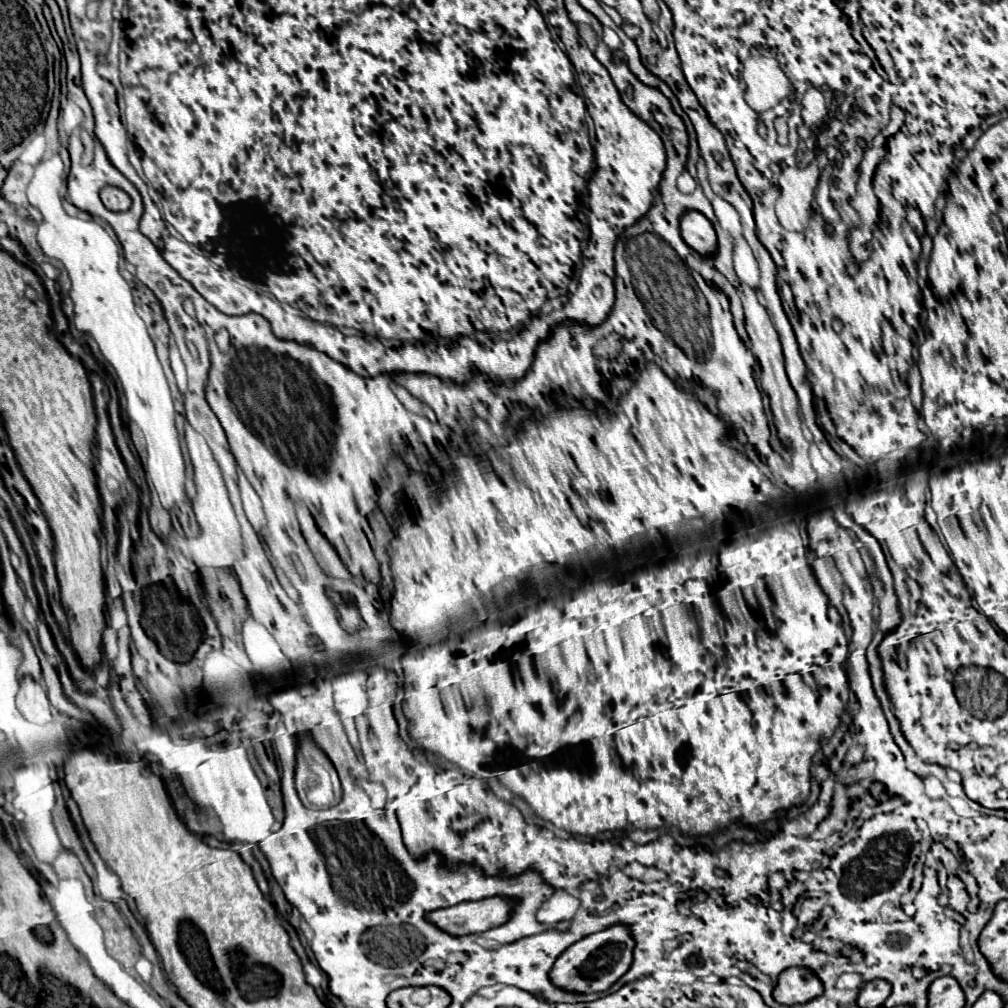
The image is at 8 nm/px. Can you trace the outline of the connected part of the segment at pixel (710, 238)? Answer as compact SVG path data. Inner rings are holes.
M694 210L684 212L680 218L680 230L684 242L700 256L712 256L708 252L716 252L716 232L704 214Z

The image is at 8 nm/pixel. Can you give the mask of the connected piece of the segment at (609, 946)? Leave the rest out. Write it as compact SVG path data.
M614 924L606 930L590 934L580 942L572 944L554 964L550 978L554 984L576 990L576 992L604 992L608 990L620 976L628 972L634 958L634 938L626 924Z

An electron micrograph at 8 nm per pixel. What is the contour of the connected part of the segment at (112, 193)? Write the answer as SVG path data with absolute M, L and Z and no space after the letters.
M104 186L104 190L100 190L100 198L102 198L104 206L108 210L114 210L114 212L128 210L130 204L132 204L132 200L128 198L128 194L124 190L116 188L116 186Z

